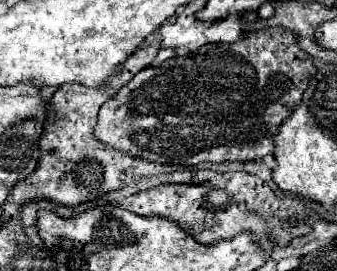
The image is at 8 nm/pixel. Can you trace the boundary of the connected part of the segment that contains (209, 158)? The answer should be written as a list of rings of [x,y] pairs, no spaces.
[[[267,29],[261,31],[253,31],[251,35],[247,35],[245,39],[237,39],[235,43],[207,43],[203,47],[199,47],[193,53],[187,55],[175,55],[167,61],[163,61],[157,67],[147,67],[143,71],[139,71],[127,85],[123,85],[115,97],[107,99],[99,111],[99,119],[95,125],[95,133],[93,137],[117,151],[123,151],[125,155],[131,157],[141,157],[145,161],[153,161],[153,163],[169,163],[169,165],[199,165],[199,163],[225,163],[225,161],[257,161],[263,159],[265,155],[273,155],[275,151],[275,135],[279,133],[281,123],[293,113],[295,105],[299,103],[299,99],[303,97],[309,81],[315,77],[317,67],[313,63],[313,57],[309,53],[305,53],[299,47],[299,37],[293,31],[281,31],[281,33],[271,33]]]

